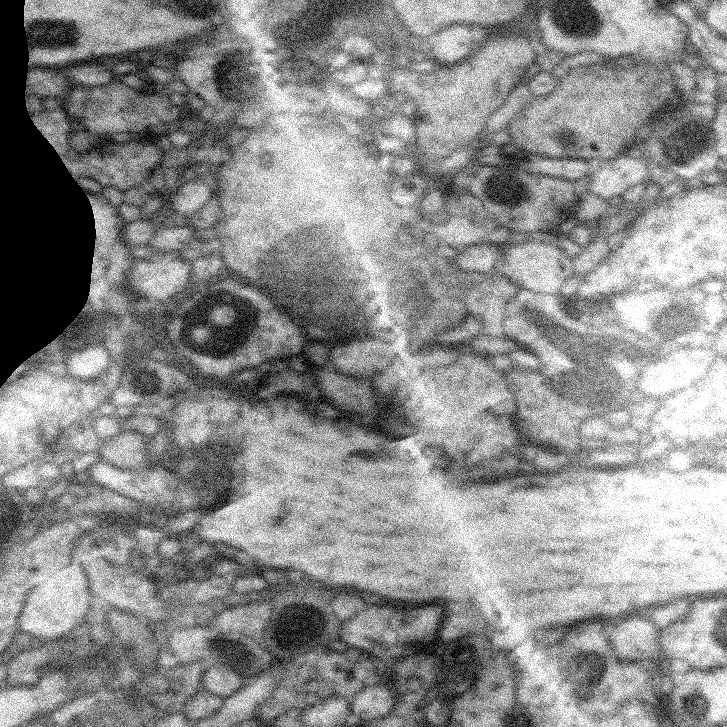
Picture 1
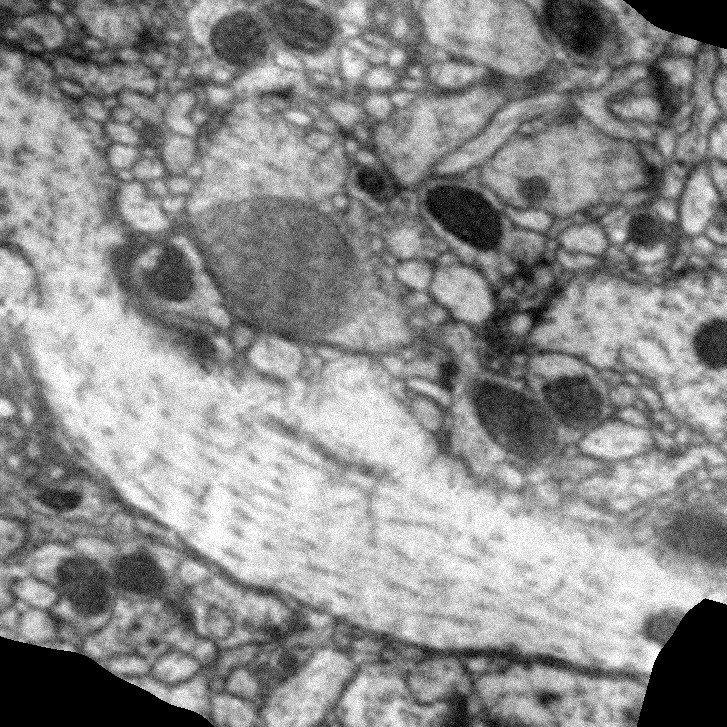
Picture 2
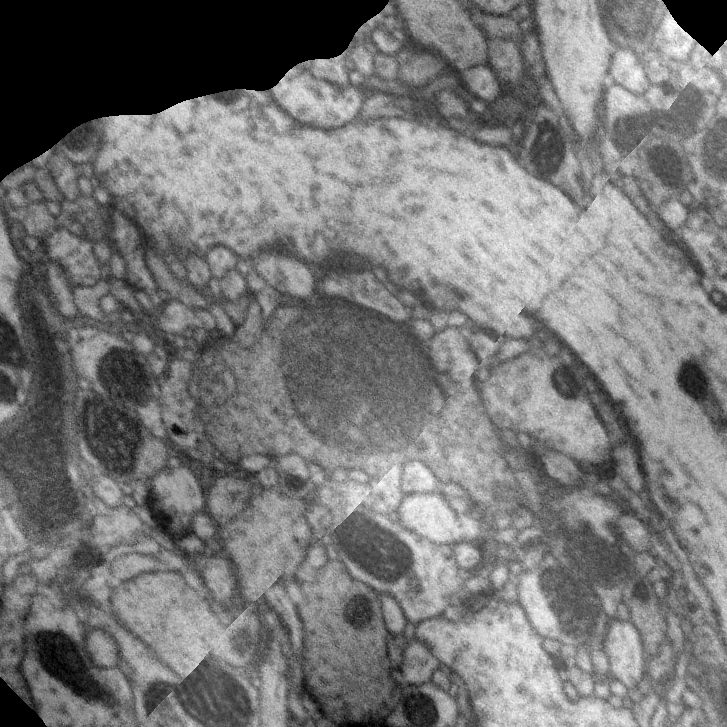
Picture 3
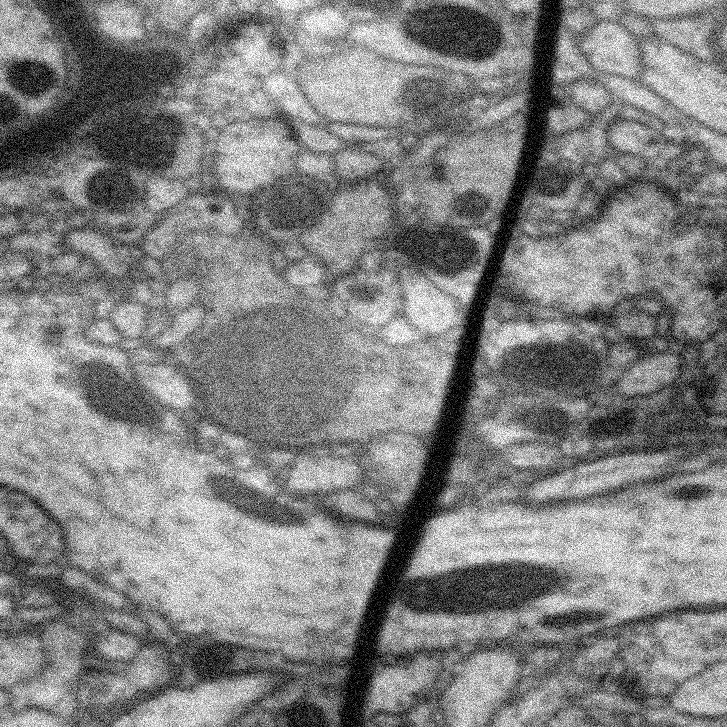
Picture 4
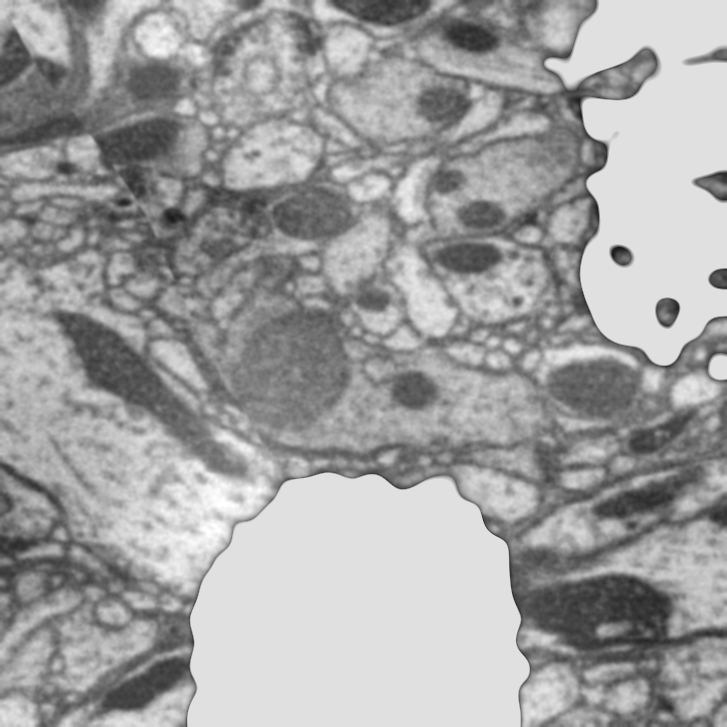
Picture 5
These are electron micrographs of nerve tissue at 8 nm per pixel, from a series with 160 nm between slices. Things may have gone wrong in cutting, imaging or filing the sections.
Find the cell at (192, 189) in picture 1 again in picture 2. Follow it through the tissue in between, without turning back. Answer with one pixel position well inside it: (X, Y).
(176, 117)

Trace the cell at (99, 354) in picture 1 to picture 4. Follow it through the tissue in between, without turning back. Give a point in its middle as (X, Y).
(33, 537)

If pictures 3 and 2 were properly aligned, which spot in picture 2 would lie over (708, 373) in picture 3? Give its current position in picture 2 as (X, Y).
(354, 575)

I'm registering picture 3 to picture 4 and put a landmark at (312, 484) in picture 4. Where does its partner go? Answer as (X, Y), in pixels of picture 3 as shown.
(467, 346)

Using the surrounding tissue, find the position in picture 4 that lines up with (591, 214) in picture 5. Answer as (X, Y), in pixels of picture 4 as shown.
(540, 191)

